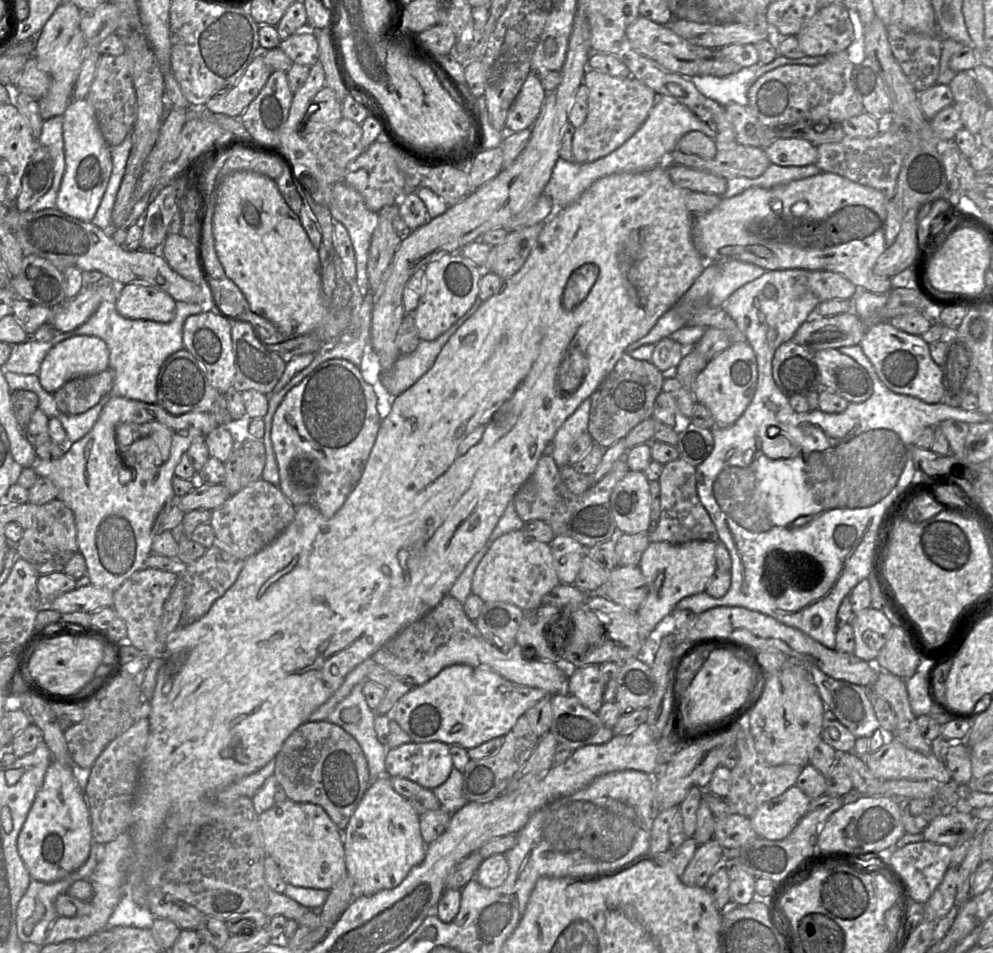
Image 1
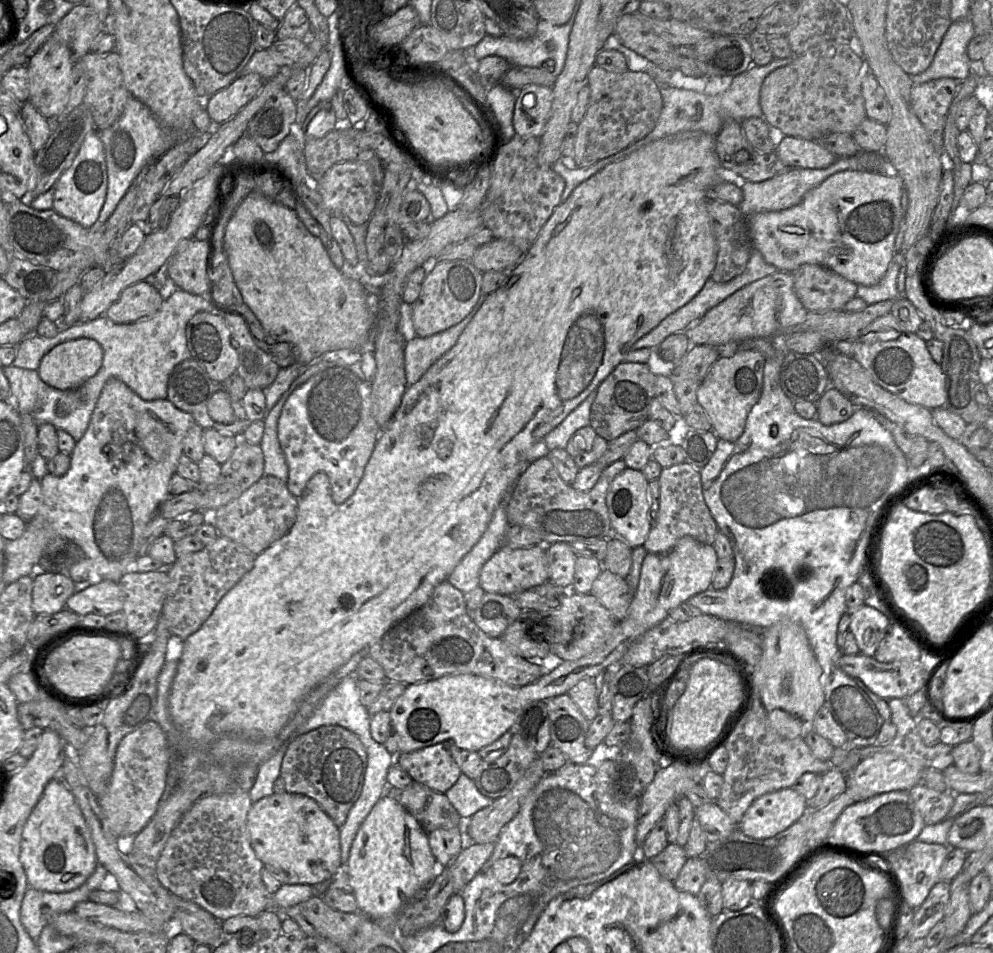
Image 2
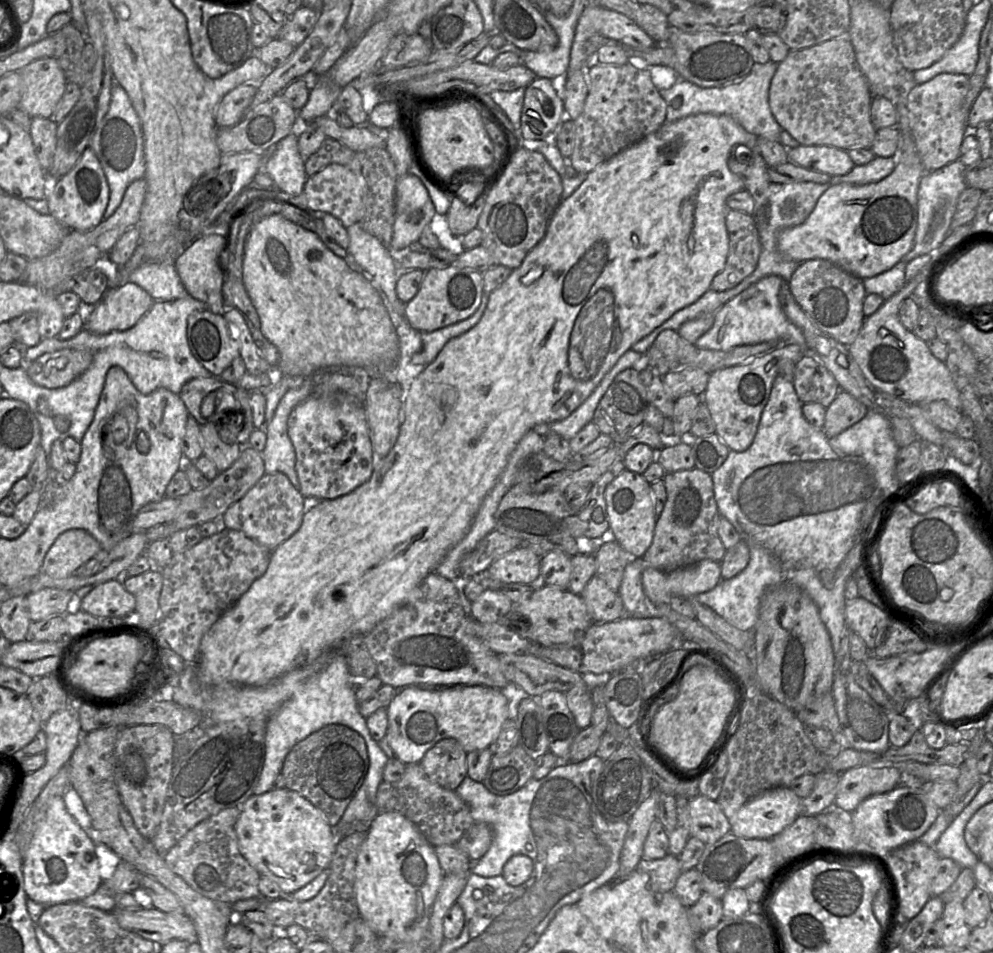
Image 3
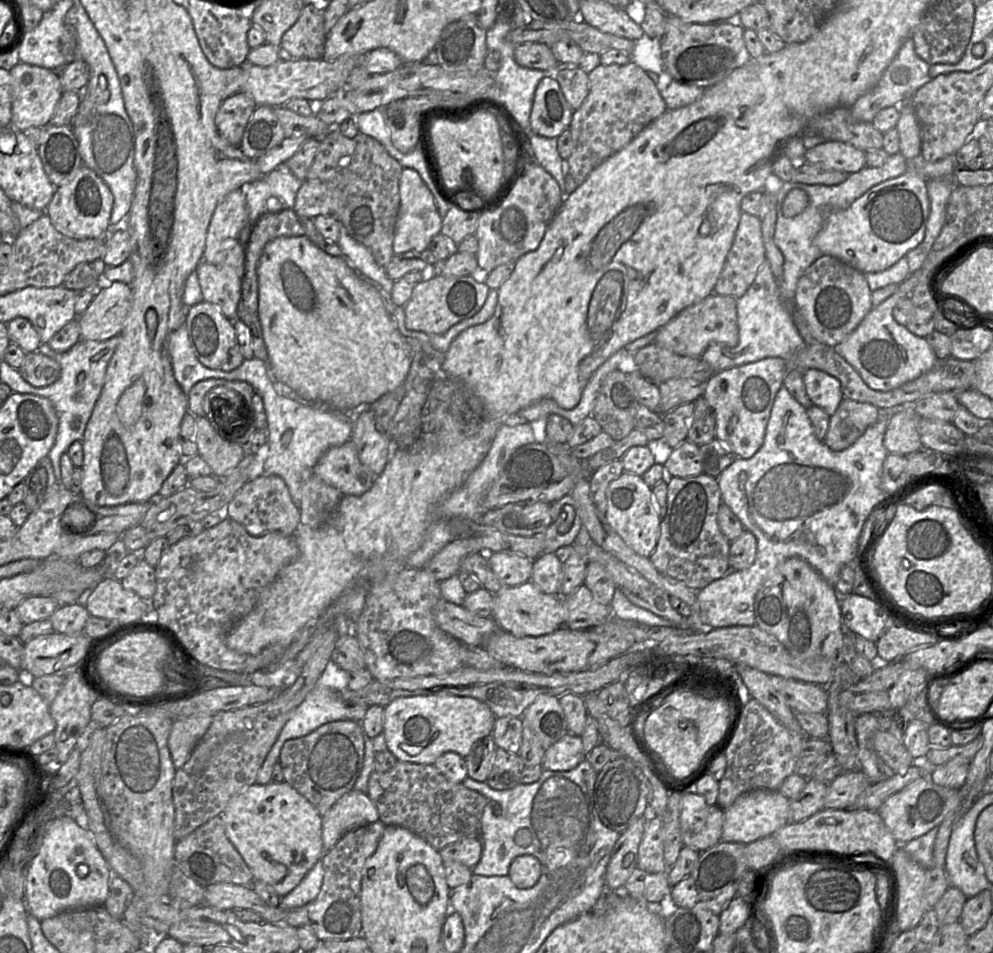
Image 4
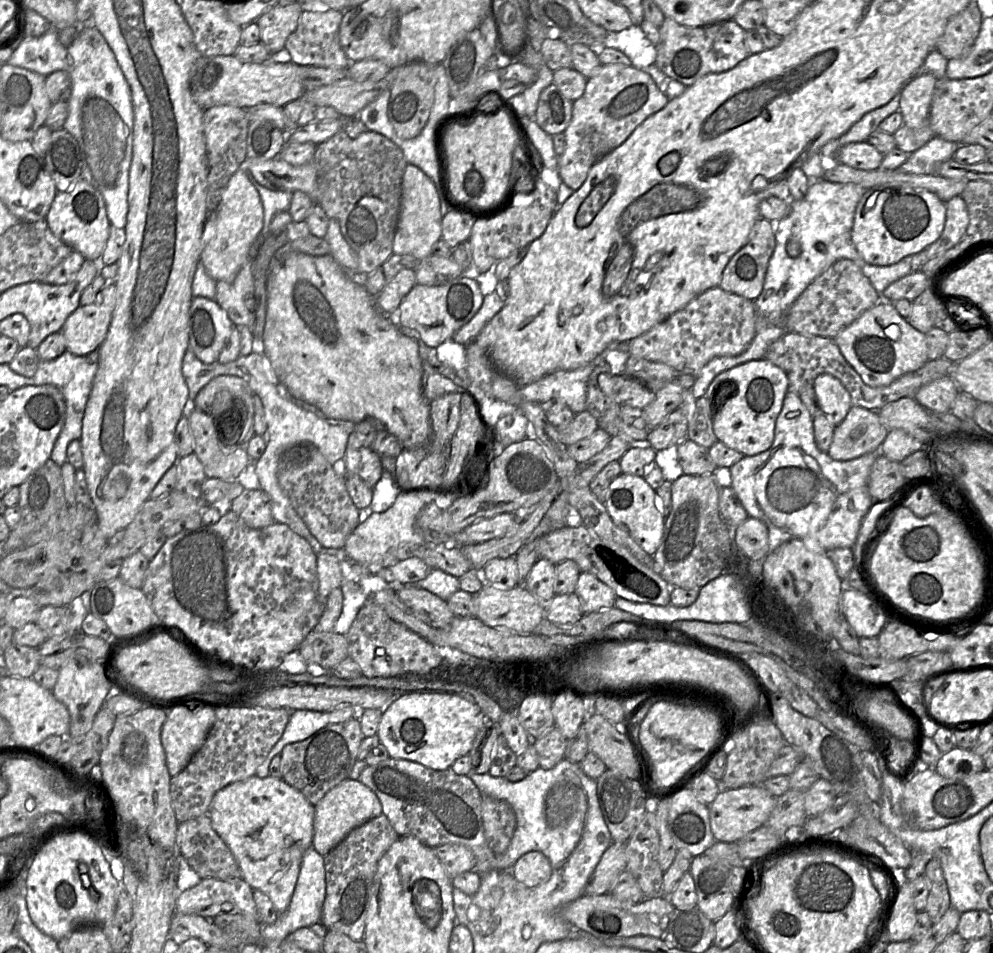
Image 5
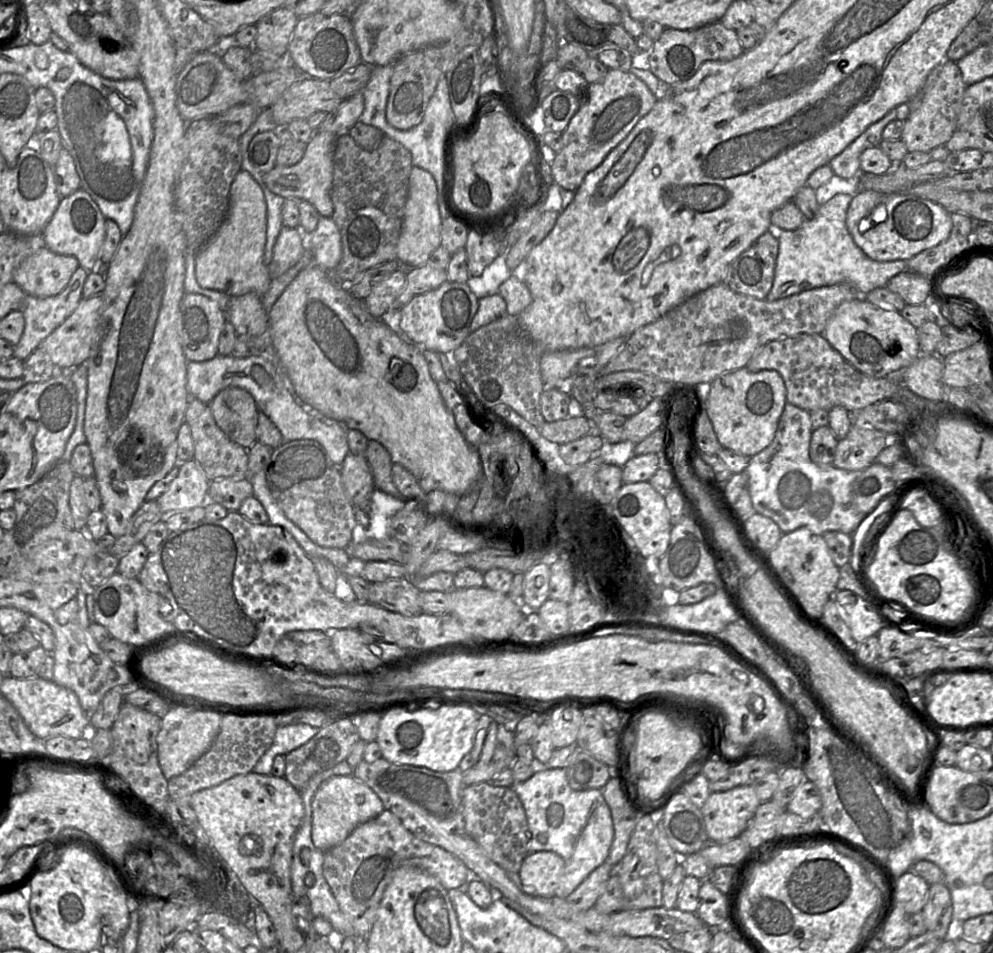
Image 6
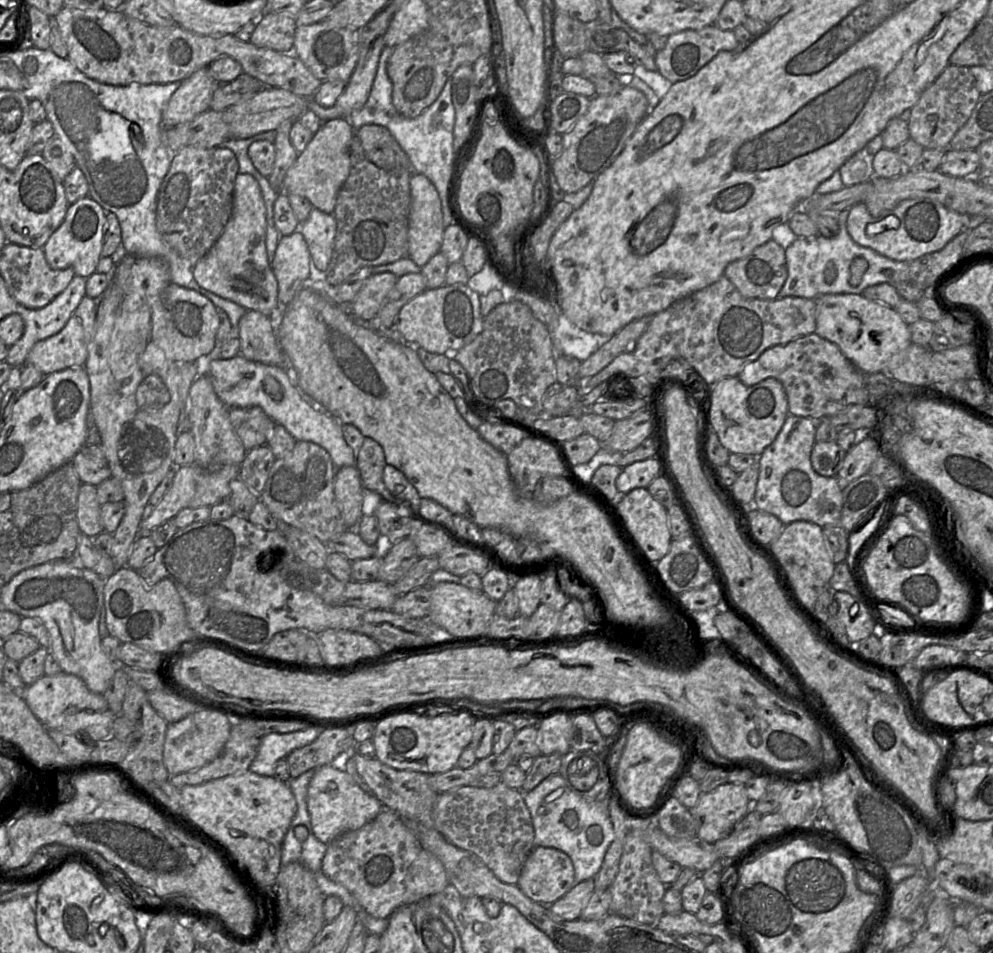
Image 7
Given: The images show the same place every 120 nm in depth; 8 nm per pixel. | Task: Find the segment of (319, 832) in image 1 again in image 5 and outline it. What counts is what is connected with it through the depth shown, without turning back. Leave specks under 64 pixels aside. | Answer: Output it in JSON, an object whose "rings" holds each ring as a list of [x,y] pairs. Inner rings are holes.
{"rings":[[[257,775],[220,789],[208,809],[212,827],[230,848],[242,878],[269,896],[279,914],[291,902],[304,852],[314,836],[315,807],[283,779]]]}

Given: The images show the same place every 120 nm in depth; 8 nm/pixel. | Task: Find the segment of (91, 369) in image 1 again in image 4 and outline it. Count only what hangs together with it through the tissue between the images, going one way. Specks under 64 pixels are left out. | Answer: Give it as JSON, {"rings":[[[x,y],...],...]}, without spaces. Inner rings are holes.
{"rings":[[[34,351],[26,354],[25,360],[17,370],[32,386],[44,387],[59,378],[61,366],[47,355]]]}

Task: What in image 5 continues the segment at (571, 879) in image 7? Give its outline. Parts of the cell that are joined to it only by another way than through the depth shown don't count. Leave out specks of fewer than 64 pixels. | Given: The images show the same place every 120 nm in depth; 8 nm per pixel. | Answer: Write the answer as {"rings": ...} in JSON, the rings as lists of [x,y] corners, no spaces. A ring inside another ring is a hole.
{"rings":[[[529,851],[515,862],[511,873],[519,883],[528,888],[535,888],[550,879],[552,866],[542,852]]]}

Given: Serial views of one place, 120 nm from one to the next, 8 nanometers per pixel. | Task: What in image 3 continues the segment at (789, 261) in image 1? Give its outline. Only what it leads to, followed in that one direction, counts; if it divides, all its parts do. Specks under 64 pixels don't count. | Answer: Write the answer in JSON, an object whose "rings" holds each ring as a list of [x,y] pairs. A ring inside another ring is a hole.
{"rings":[[[899,131],[899,145],[893,172],[876,183],[831,185],[818,199],[807,220],[798,226],[782,230],[777,237],[781,255],[798,263],[812,259],[829,261],[848,273],[866,279],[877,276],[895,266],[912,249],[917,229],[918,189],[924,167],[913,137]]]}

